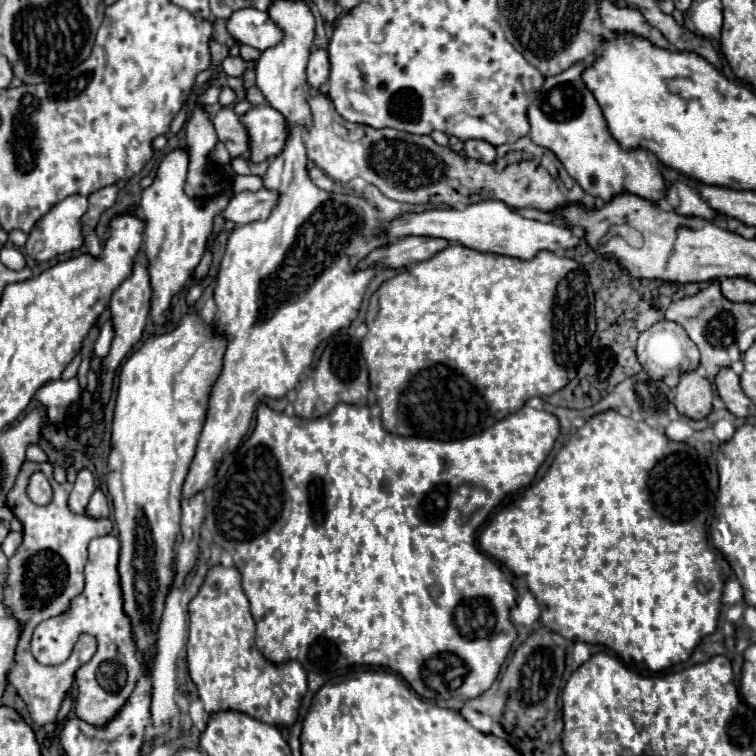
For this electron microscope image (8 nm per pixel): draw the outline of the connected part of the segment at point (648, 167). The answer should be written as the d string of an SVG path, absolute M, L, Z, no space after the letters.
M579 62L565 72L545 80L539 96L527 112L531 124L529 138L539 146L549 148L561 160L561 164L565 164L567 174L577 180L577 184L591 196L599 196L605 202L611 202L611 198L617 194L629 192L657 204L661 198L665 198L667 192L665 178L653 166L645 150L637 148L625 152L611 136L597 100L581 80L581 72L587 66L591 66L591 62Z

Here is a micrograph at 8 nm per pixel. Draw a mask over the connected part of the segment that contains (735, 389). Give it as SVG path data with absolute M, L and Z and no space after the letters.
M723 368L717 378L715 378L715 386L717 392L721 396L721 400L725 402L727 410L739 418L747 418L749 416L749 406L751 400L745 396L745 392L739 386L739 376L731 370L731 368Z

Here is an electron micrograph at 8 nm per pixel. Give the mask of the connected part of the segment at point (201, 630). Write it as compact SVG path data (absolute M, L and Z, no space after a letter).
M215 566L209 570L199 594L189 604L189 632L187 642L187 666L191 680L197 686L199 698L207 714L235 710L255 720L277 728L291 728L299 716L299 706L307 694L307 674L299 662L271 664L255 648L255 622L249 612L249 600L241 588L241 574L235 568Z

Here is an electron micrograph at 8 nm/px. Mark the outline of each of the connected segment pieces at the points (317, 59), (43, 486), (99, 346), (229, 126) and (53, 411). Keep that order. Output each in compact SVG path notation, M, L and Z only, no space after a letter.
M315 48L309 54L309 62L307 62L307 82L319 90L329 76L329 54L325 48Z
M37 472L35 476L31 476L31 484L29 484L29 496L35 504L49 504L51 502L51 486L47 482L47 478Z
M107 320L107 322L101 326L101 332L99 332L99 336L97 336L97 340L95 340L95 346L93 346L93 350L95 350L95 354L97 354L99 358L107 356L109 346L111 346L111 340L113 340L113 328L111 328L111 320Z
M233 106L221 108L219 114L213 116L213 124L215 124L219 140L227 146L233 158L249 150L249 134L241 122L241 116L233 112Z
M71 378L71 380L51 380L51 382L43 384L35 392L35 398L39 400L39 404L47 406L47 414L49 414L49 420L53 424L61 424L65 420L67 408L79 396L81 396L81 390L79 390L77 378Z

